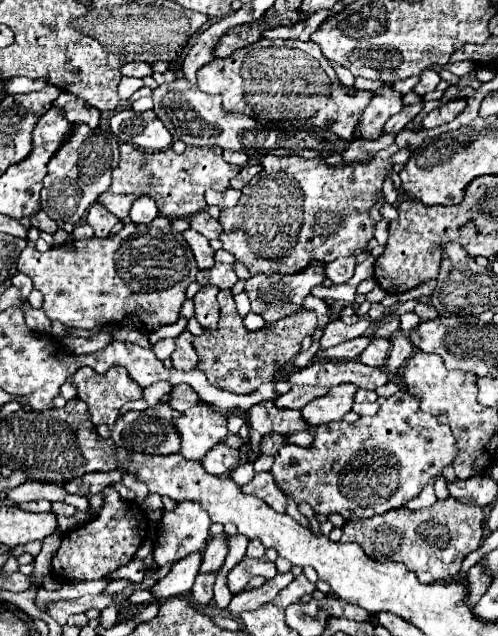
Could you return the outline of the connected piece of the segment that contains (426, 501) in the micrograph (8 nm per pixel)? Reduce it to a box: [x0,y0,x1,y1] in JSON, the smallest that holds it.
[406,480,437,510]

